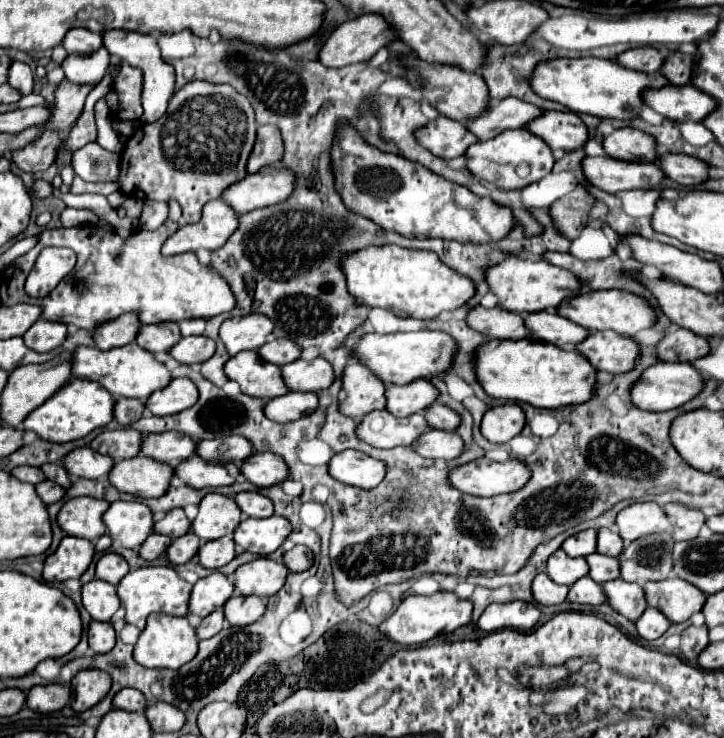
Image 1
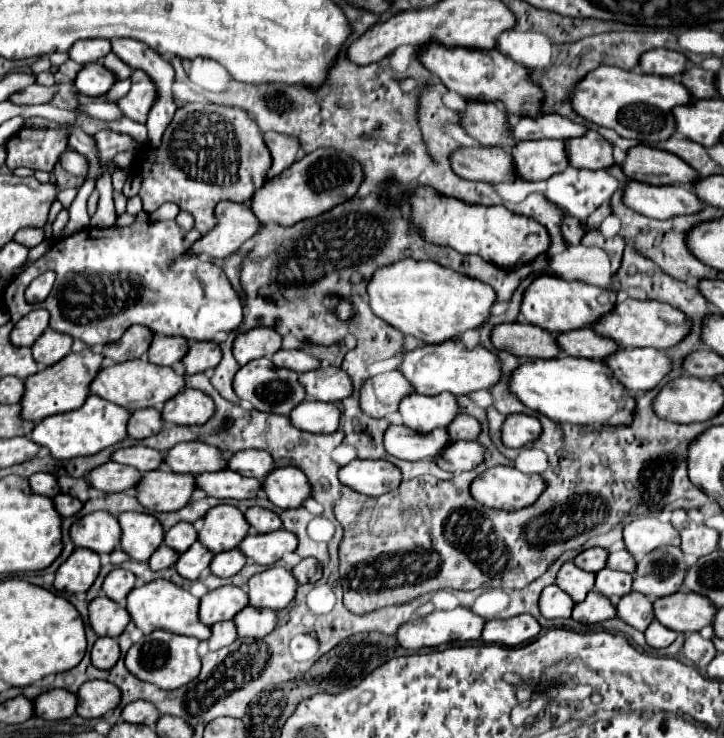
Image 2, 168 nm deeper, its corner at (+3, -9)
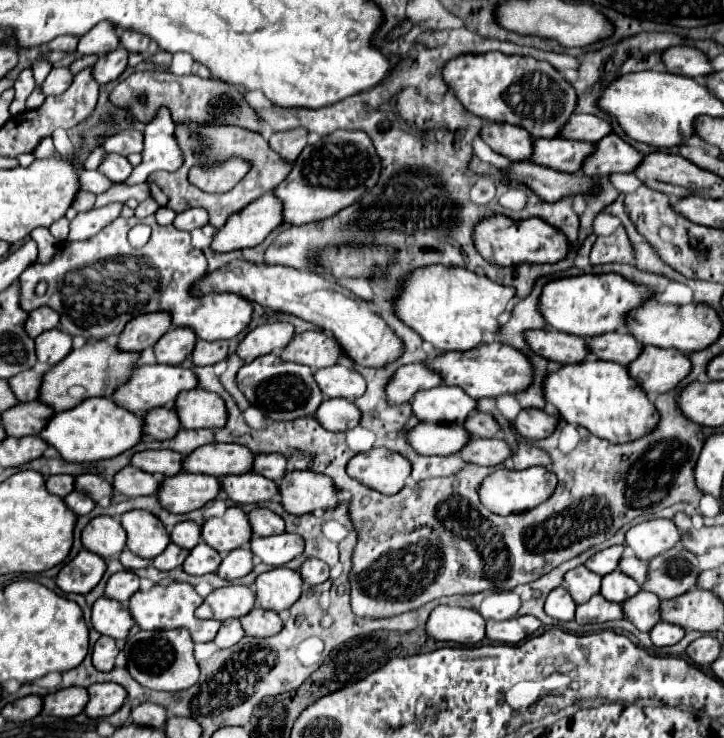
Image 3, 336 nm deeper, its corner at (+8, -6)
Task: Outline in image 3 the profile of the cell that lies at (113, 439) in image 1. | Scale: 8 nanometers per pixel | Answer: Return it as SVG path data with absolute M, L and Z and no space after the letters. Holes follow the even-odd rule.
M144 450L136 452L130 464L150 474L174 476L178 470L182 470L182 454L170 450Z

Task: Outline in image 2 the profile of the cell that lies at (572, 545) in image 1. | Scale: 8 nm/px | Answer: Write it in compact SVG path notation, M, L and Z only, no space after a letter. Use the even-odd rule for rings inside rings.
M593 547L593 549L587 549L587 551L583 551L581 555L577 555L575 565L581 567L581 569L585 569L585 571L597 573L597 571L601 571L601 569L607 565L607 555L609 555L607 549Z

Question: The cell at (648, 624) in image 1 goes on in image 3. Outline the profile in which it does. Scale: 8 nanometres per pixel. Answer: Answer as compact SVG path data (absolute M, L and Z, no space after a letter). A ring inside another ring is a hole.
M658 622L652 630L650 630L650 638L654 646L672 646L676 644L682 636L684 636L684 628L678 628L676 624L668 624L668 622Z

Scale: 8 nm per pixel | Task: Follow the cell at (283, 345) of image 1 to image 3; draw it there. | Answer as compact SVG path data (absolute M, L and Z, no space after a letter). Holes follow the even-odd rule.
M310 330L304 334L296 334L290 344L280 352L280 358L318 370L336 364L340 354L342 348L334 338L328 338L324 332Z

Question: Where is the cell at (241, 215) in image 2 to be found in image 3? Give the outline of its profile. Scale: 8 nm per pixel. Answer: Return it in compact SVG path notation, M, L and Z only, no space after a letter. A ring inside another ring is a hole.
M268 192L242 210L230 214L226 224L216 230L210 248L214 252L232 252L260 244L278 224L282 224L282 204Z

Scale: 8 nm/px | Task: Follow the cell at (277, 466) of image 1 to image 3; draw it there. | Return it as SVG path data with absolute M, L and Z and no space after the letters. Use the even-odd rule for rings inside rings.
M312 470L286 472L278 482L278 492L284 510L296 516L314 512L318 508L332 508L338 504L332 480Z

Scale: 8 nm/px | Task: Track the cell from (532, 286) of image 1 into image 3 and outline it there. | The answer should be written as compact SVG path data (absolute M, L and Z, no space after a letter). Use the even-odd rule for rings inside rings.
M580 274L546 282L538 298L538 312L554 330L588 338L622 328L626 312L636 308L640 300L648 296L648 288L636 286L620 274Z

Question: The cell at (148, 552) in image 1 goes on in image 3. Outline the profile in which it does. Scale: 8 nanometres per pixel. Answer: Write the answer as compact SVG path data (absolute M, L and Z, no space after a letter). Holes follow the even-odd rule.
M170 542L168 548L152 560L152 566L158 568L158 570L174 570L174 568L178 568L186 560L186 556L188 556L188 550L178 548L176 544Z

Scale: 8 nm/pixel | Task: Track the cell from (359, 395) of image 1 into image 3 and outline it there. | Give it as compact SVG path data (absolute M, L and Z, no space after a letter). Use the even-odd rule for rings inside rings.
M406 364L400 366L394 376L384 386L386 402L390 406L400 406L412 400L414 392L430 390L438 386L442 380L440 376L434 376L434 372L426 372L424 364Z

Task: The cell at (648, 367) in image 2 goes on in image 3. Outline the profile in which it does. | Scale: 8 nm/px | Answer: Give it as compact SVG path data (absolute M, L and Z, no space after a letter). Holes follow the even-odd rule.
M644 346L640 356L632 360L626 370L646 394L662 394L690 372L690 360L678 350Z

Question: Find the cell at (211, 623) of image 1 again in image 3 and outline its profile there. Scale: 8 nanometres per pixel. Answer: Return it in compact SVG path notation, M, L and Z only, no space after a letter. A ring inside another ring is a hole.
M236 618L234 620L226 620L226 622L222 622L222 626L220 626L220 630L218 630L216 638L214 638L214 644L218 648L230 648L242 636L244 636L244 630L240 626L240 620L236 620Z

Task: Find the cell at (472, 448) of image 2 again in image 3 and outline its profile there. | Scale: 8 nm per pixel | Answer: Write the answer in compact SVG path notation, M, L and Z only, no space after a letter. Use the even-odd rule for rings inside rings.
M470 438L462 450L458 452L464 462L478 464L478 466L498 466L510 458L510 448L504 440L490 438Z

